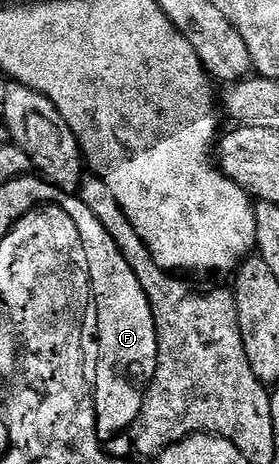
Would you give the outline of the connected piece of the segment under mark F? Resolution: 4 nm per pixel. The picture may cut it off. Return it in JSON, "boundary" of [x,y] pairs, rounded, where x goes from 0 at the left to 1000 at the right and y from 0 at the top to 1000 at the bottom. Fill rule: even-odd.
{"boundary":[[[237,420],[237,427],[222,433],[222,444],[215,444],[219,457],[233,461],[244,470],[251,485],[258,487],[262,500],[280,502],[280,511],[294,517],[294,545],[308,552],[308,588],[323,595],[323,631],[337,638],[337,666],[351,672],[351,789],[337,795],[337,817],[330,808],[330,847],[351,853],[351,925],[366,933],[423,933],[434,925],[462,927],[484,903],[502,894],[509,884],[509,858],[516,853],[513,841],[538,825],[538,815],[552,810],[559,800],[559,782],[566,780],[566,724],[559,722],[559,705],[552,703],[552,681],[545,679],[545,662],[523,649],[523,629],[509,625],[509,612],[487,601],[487,593],[473,584],[473,575],[459,567],[452,547],[430,541],[430,532],[416,522],[409,522],[412,504],[391,500],[366,487],[366,476],[290,433],[287,427],[265,425],[280,420]]]}

